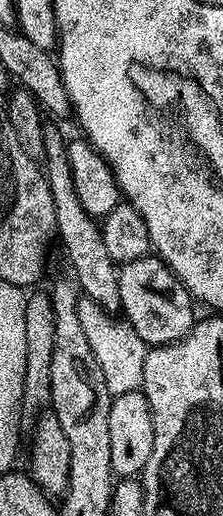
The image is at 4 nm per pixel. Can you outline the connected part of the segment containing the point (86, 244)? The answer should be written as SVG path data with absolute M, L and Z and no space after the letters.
M51 125L45 128L44 174L46 184L50 187L50 200L56 209L56 225L54 226L56 239L59 244L62 242L62 247L66 250L66 259L74 270L72 279L79 292L104 311L114 313L120 308L118 267L114 259L108 255L99 220L90 216L84 209L84 205L80 205L80 199L76 197L76 187L72 185L72 169L68 165L66 156L66 144L67 140L62 139L61 133L56 128Z

